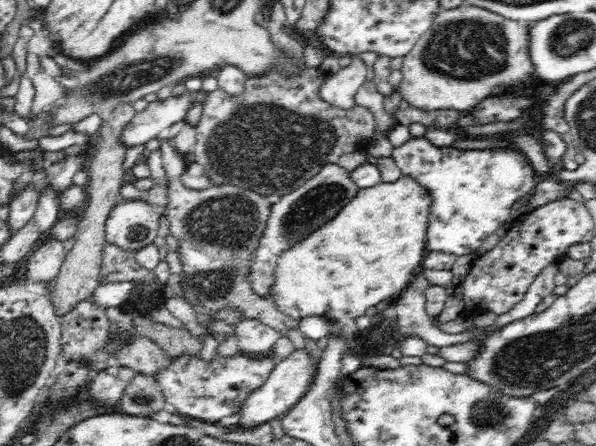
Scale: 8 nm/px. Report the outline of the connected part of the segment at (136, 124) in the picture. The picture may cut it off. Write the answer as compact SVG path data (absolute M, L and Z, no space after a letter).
M203 89L185 91L179 96L170 96L151 102L144 110L136 112L132 120L122 128L119 144L134 148L146 144L152 138L166 135L170 125L185 120L188 114L202 109L209 92Z

